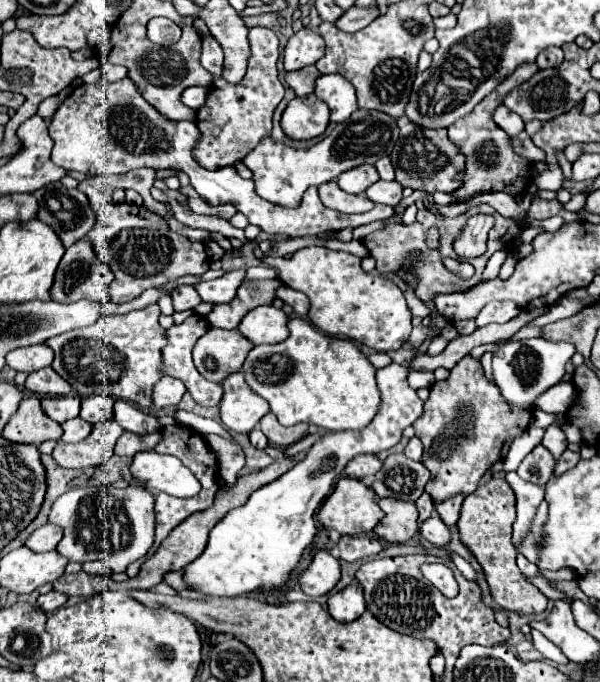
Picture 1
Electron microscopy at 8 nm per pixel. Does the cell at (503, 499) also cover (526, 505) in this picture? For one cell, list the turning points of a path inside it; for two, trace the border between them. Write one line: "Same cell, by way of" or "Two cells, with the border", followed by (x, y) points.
Two cells, with the border (505, 478), (505, 481), (513, 490), (516, 504), (516, 521), (513, 525), (512, 542), (514, 548), (518, 550)

